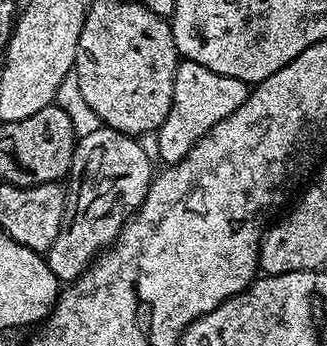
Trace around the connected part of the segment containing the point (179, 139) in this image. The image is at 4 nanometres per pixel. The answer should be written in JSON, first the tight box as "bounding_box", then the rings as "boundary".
{"bounding_box":[157,60,249,166],"boundary":[[[180,60],[175,68],[173,79],[173,103],[169,107],[169,115],[165,115],[165,123],[157,130],[159,139],[159,161],[164,166],[176,165],[196,145],[204,135],[210,133],[221,119],[233,115],[241,103],[245,103],[249,92],[248,82],[232,79],[230,75],[217,75],[217,71],[209,71],[209,67],[201,67],[201,63]]]}

